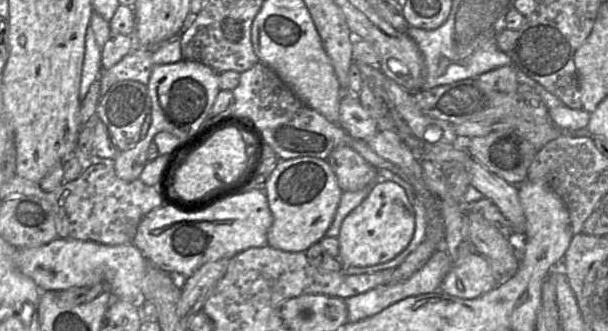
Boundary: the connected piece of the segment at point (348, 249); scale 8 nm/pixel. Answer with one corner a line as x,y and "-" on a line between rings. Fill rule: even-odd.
377,180
369,195
344,219
340,233
339,256
344,266
366,267
392,260
410,243
415,231
415,215
405,190
392,181

